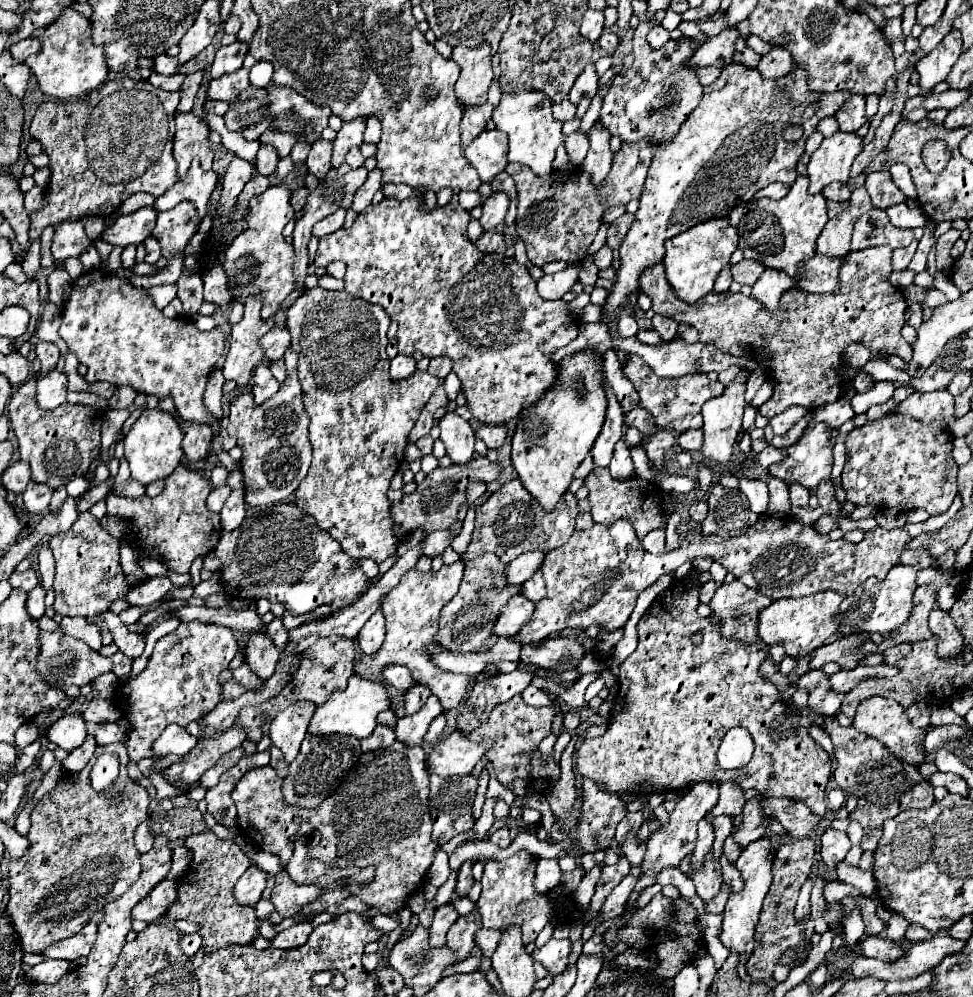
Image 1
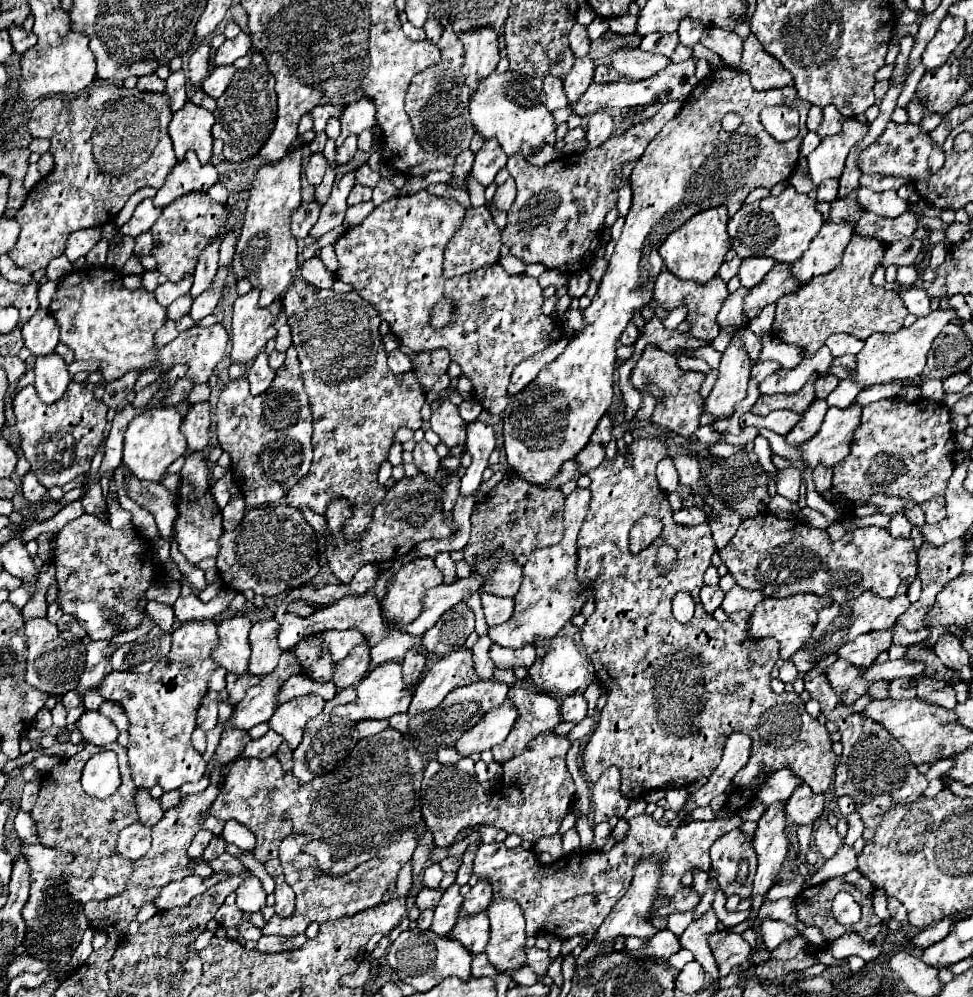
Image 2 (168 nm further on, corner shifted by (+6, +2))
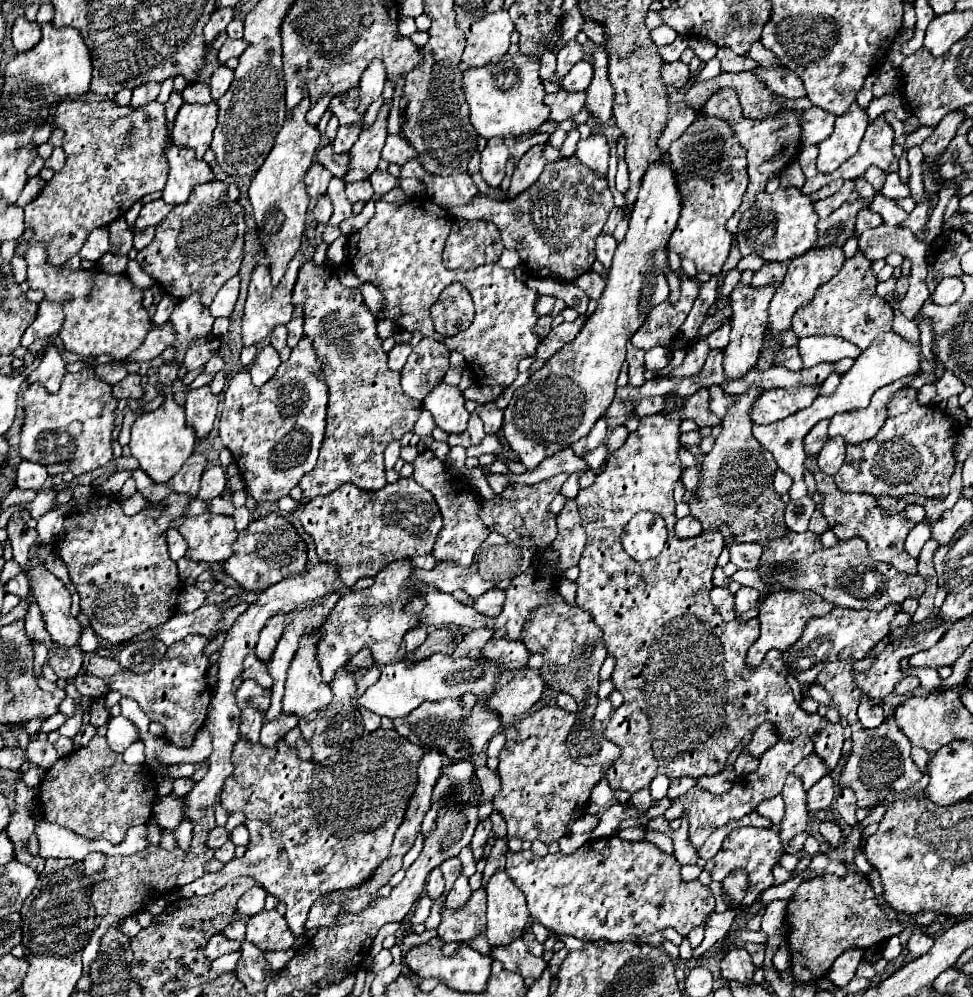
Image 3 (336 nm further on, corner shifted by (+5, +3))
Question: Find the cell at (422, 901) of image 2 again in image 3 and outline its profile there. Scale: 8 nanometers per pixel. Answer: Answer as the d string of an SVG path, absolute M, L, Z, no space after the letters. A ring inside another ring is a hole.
M422 896L422 898L418 900L418 904L416 904L414 916L410 918L412 924L420 924L420 922L424 922L424 920L428 918L428 914L430 914L430 906L432 906L432 900L430 900L428 896Z

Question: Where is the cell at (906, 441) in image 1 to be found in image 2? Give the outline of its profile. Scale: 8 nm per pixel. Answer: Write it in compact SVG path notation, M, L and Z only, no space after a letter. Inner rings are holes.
M899 397L863 407L863 423L855 431L851 455L835 465L833 487L851 501L865 501L875 493L907 497L919 503L927 523L945 515L945 489L953 473L955 433L949 425L949 409L937 401L915 403Z

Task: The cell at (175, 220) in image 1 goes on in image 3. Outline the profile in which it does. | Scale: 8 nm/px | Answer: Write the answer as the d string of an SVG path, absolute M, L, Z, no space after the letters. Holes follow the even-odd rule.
M218 180L198 184L192 190L188 202L174 206L172 212L156 226L154 240L150 242L150 246L138 252L136 260L146 274L150 274L158 284L162 284L166 294L172 294L182 300L192 292L200 292L202 304L208 306L220 286L228 278L236 276L240 270L244 254L244 230L244 212L240 212L238 202L232 202L226 196L226 184ZM184 224L192 224L192 236L184 238L184 244L188 242L186 248L180 246L180 234Z

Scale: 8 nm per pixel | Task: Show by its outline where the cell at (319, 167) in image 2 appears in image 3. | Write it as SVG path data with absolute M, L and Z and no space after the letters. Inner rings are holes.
M314 162L306 174L306 190L308 190L308 196L312 198L318 198L326 192L328 188L328 182L330 182L332 174L328 174L328 168L320 166L318 162Z

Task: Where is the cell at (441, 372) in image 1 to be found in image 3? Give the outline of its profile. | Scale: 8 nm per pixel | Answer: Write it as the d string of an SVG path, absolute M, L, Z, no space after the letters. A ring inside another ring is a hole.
M424 338L402 368L404 394L422 400L432 388L436 388L448 370L448 354L450 352L442 342Z

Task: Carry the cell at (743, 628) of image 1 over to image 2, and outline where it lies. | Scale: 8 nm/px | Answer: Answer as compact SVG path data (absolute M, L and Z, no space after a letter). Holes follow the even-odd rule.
M735 585L723 601L723 611L733 613L733 611L753 611L757 607L757 603L763 601L761 593L755 591L743 591L739 585Z

